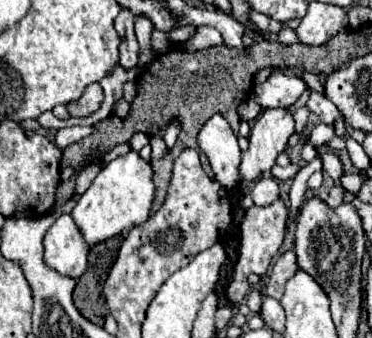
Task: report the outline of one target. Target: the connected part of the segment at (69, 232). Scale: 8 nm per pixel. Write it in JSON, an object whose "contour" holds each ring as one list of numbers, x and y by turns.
{"contour":[[60,215,44,237,44,261,62,275,78,279,86,271,88,243,74,223,72,215]]}

